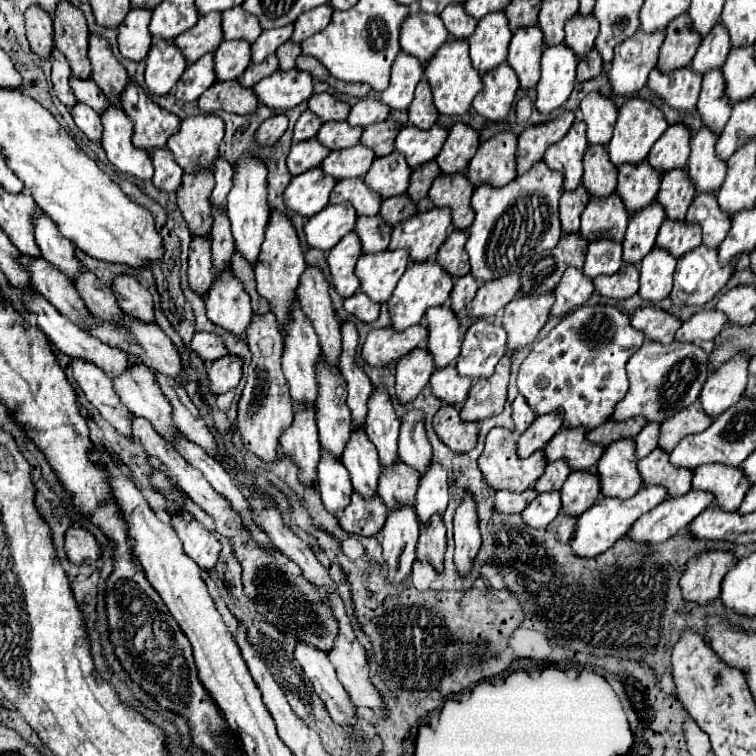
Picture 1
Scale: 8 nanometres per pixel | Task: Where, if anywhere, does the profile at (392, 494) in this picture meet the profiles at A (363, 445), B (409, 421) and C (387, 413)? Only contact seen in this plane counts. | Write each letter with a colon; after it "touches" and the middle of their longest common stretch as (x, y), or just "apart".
A: touches (378, 481)
B: touches (411, 467)
C: touches (391, 466)

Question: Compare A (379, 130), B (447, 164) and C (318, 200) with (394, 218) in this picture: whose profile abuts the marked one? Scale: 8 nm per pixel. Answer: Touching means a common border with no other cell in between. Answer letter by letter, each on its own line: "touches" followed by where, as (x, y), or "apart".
A: apart
B: apart
C: apart

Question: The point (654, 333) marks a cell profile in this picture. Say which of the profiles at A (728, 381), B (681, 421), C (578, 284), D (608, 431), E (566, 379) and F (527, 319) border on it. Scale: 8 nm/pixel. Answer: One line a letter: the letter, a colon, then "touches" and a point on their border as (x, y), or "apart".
A: apart
B: apart
C: apart
D: apart
E: touches (636, 329)
F: apart

